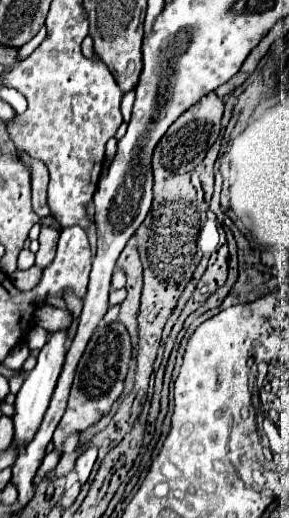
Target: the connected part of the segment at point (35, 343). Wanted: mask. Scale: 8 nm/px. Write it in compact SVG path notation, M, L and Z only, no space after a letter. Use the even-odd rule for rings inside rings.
M34 327L28 335L28 349L42 349L48 341L48 331L44 331L42 327Z

